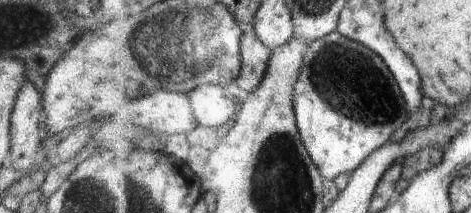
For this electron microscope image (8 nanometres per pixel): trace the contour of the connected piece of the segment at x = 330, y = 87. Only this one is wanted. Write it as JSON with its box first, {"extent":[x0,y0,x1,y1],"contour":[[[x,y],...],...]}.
{"extent":[295,31,412,181],"contour":[[[339,31],[309,44],[295,98],[303,140],[320,173],[330,181],[336,180],[340,174],[358,171],[366,160],[391,142],[396,130],[400,130],[412,118],[401,86],[382,56]]]}

